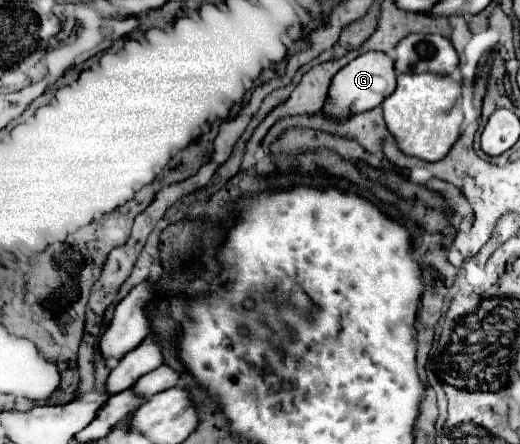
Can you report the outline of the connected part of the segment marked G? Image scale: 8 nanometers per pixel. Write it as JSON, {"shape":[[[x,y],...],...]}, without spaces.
{"shape":[[[365,52],[355,60],[351,60],[345,68],[341,68],[341,72],[335,74],[325,102],[325,112],[333,116],[345,116],[347,112],[353,114],[353,108],[351,108],[353,102],[359,102],[357,104],[359,112],[365,112],[379,106],[389,94],[393,94],[393,90],[395,90],[393,58],[383,52]]]}

